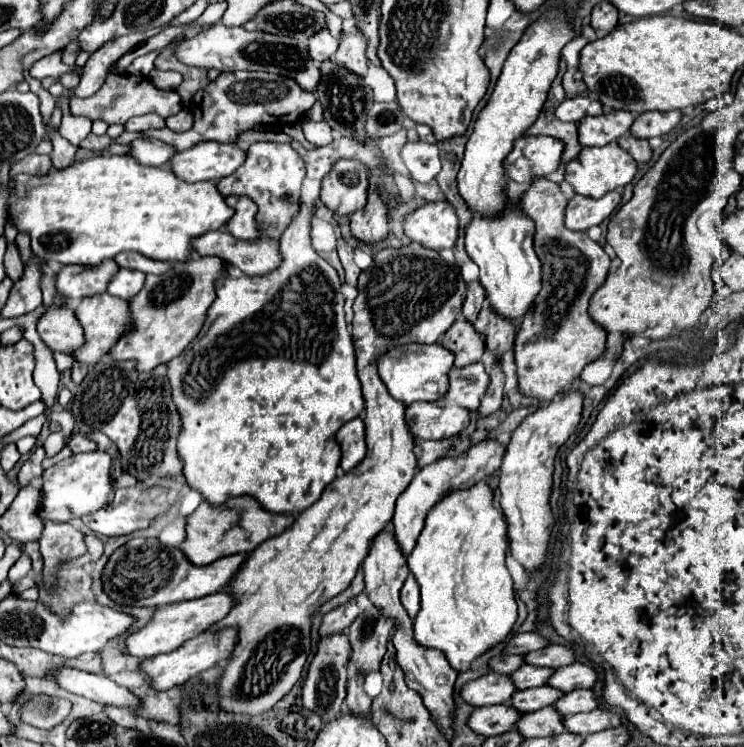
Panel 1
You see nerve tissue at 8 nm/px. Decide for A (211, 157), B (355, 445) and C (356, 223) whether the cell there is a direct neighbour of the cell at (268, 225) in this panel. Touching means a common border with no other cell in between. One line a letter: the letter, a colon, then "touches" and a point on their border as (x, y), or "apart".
A: touches (236, 169)
B: apart
C: apart

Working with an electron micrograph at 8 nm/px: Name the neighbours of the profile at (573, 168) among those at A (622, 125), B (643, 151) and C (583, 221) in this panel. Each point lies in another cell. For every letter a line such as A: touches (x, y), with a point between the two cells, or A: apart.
A: touches (599, 146)
B: touches (627, 152)
C: touches (598, 197)

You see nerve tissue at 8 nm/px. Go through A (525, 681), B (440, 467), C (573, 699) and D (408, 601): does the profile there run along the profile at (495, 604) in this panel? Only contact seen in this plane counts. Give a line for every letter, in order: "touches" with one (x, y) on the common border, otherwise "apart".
A: apart
B: touches (436, 505)
C: apart
D: touches (419, 593)

